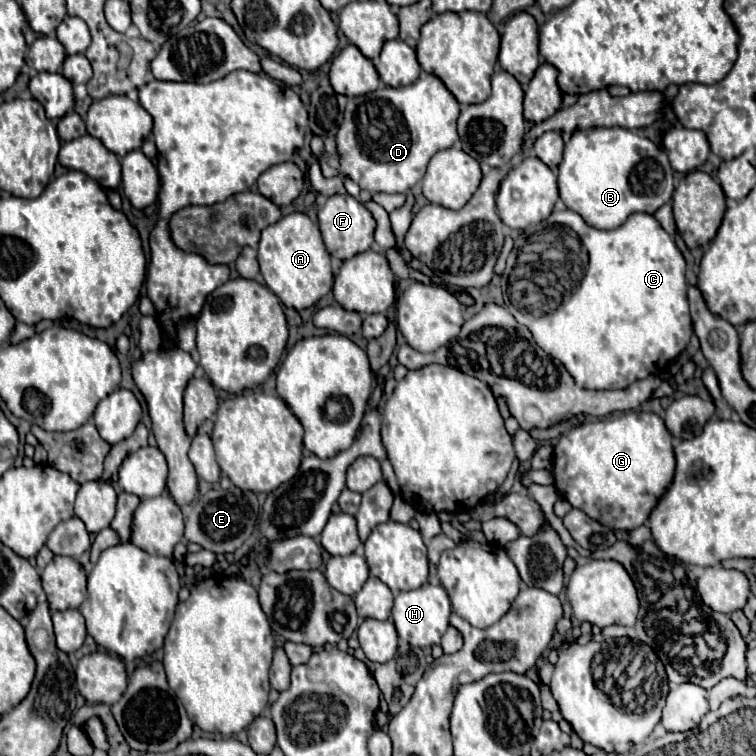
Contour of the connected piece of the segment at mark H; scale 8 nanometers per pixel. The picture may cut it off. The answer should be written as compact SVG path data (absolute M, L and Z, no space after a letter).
M422 584L416 590L410 592L400 592L394 598L394 608L392 608L392 618L394 626L398 630L398 636L406 640L412 646L434 646L440 642L442 634L448 628L448 616L452 612L448 594L442 586L432 586L432 584Z

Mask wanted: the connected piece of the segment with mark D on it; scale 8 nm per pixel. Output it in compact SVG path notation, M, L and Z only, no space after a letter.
M422 72L422 76L404 88L390 88L380 84L374 92L350 98L344 110L344 122L336 134L338 154L340 154L340 172L352 178L360 188L370 192L406 192L418 180L422 180L428 160L438 152L454 146L458 142L456 134L456 120L460 108L456 98L448 92L440 78L434 74Z

